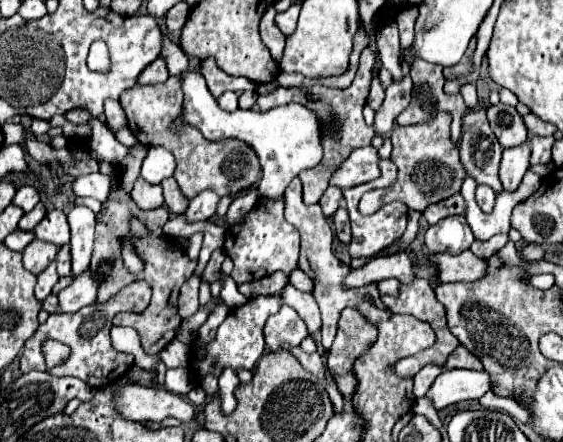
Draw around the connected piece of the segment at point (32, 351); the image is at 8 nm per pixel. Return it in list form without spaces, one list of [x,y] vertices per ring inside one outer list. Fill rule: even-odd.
[[[137,281],[137,283],[131,283],[129,287],[125,287],[119,295],[111,297],[111,301],[107,301],[107,303],[95,303],[95,305],[79,309],[77,313],[49,315],[49,319],[37,329],[37,333],[23,347],[21,373],[39,369],[39,371],[49,371],[55,377],[71,375],[71,377],[77,377],[77,379],[89,383],[93,389],[121,381],[125,377],[125,373],[129,371],[129,367],[133,365],[135,357],[129,353],[119,353],[111,347],[111,339],[109,339],[109,329],[113,325],[111,321],[113,321],[115,313],[129,311],[127,307],[143,307],[145,309],[149,305],[149,299],[151,299],[149,285],[145,281]],[[47,339],[61,341],[61,343],[69,345],[69,349],[71,349],[71,355],[67,357],[67,361],[63,361],[61,365],[55,365],[51,369],[47,369],[45,353],[43,353],[43,341],[47,341]]]

